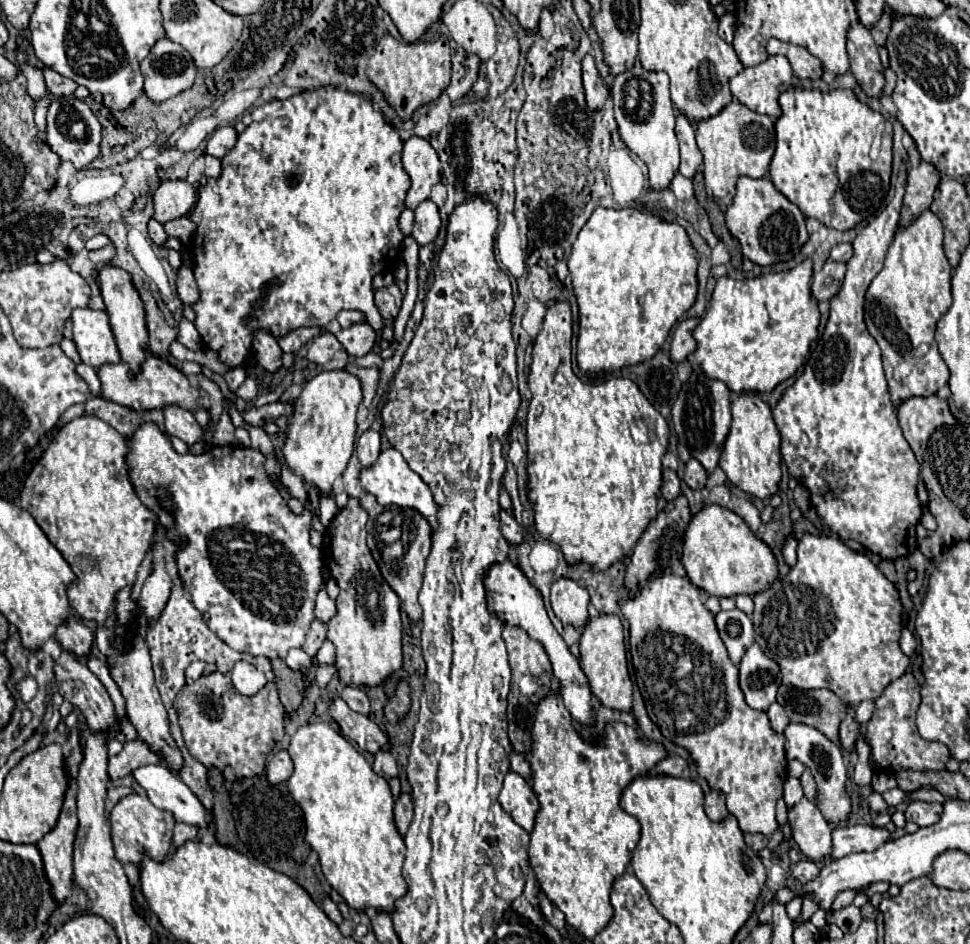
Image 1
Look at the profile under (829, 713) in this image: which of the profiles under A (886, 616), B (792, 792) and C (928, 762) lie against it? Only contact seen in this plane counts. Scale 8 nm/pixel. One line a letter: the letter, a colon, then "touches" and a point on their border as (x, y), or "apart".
A: touches (817, 688)
B: apart
C: touches (839, 725)

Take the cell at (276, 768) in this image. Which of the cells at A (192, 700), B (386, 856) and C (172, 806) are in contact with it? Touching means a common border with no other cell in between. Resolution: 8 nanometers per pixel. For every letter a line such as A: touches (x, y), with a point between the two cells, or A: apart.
A: touches (266, 763)
B: touches (293, 765)
C: apart

